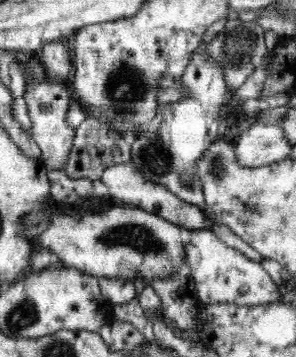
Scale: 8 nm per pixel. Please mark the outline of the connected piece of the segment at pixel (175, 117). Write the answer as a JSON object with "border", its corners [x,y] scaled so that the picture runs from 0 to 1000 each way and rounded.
{"border":[[[669,129],[649,146],[611,227],[632,244],[632,269],[564,297],[537,294],[527,322],[476,350],[456,389],[436,395],[443,462],[463,462],[490,501],[571,529],[628,569],[672,577],[709,619],[726,619],[726,599],[693,585],[662,459],[750,370],[747,297],[774,266],[760,193],[740,171],[720,168],[713,148]]]}

